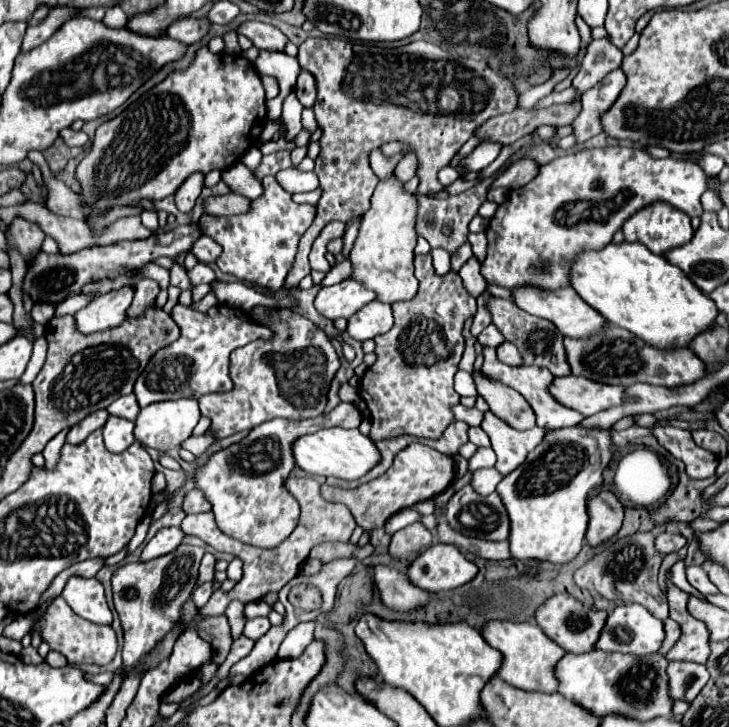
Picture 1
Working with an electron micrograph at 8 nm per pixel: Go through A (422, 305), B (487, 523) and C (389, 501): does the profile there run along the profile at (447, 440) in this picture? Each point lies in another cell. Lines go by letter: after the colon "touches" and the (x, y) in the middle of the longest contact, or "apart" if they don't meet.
A: touches (438, 435)
B: apart
C: touches (435, 448)

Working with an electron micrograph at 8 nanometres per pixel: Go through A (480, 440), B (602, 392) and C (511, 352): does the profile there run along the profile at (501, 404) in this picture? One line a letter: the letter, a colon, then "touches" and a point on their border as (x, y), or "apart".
A: apart
B: apart
C: apart

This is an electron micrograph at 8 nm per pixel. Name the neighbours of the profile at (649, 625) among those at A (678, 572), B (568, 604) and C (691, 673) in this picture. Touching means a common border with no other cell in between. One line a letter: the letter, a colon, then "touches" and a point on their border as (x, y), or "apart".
A: apart
B: touches (602, 628)
C: apart

